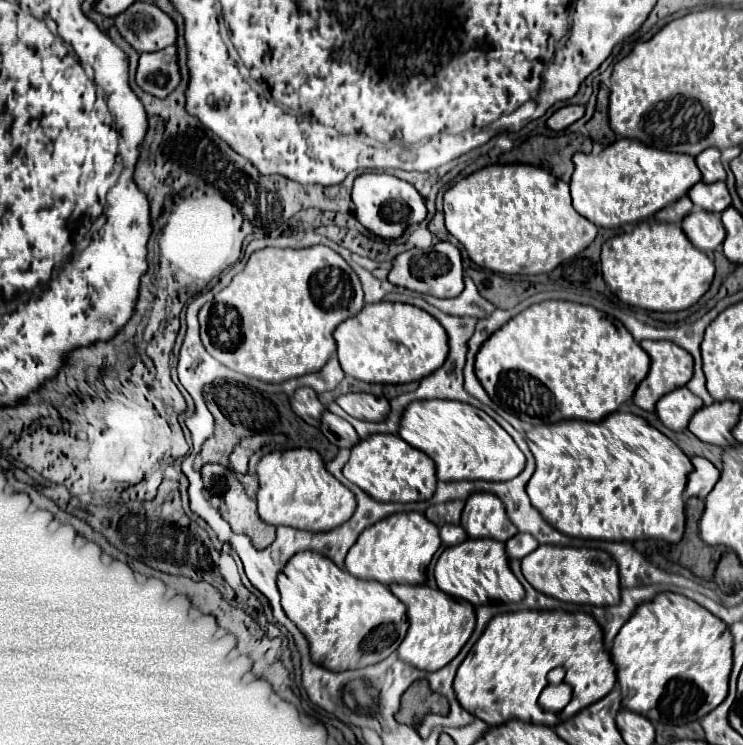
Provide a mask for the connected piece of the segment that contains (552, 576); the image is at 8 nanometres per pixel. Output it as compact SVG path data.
M539 545L533 553L529 553L523 563L523 577L543 595L551 595L555 599L577 603L577 605L617 605L621 595L621 583L617 573L617 563L613 557L601 549L589 547L559 547L559 545Z

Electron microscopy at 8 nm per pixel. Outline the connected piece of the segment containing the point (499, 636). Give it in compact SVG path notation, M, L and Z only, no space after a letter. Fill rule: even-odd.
M515 611L491 619L481 639L461 663L453 687L461 707L487 725L521 719L555 727L603 699L615 687L615 681L617 669L609 651L603 647L601 627L591 615L567 611ZM555 667L567 671L565 683L573 687L573 699L561 713L547 713L537 703L537 697L545 683L549 683L547 673Z

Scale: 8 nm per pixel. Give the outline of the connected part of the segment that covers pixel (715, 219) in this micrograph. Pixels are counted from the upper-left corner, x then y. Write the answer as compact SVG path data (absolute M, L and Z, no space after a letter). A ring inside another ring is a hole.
M691 211L683 221L681 229L687 239L703 253L715 251L725 239L725 227L717 213L709 211Z

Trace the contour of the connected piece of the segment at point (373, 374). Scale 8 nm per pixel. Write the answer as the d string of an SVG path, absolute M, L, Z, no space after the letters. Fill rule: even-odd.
M381 301L365 305L333 331L333 339L345 375L367 383L421 381L433 369L441 367L449 353L445 329L429 313L405 303Z

